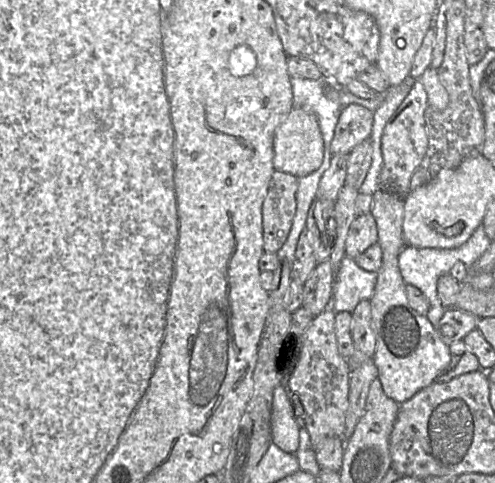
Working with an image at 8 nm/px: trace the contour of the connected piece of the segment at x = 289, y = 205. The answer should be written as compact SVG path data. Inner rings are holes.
M273 173L262 205L264 252L277 254L286 242L297 206L297 177Z

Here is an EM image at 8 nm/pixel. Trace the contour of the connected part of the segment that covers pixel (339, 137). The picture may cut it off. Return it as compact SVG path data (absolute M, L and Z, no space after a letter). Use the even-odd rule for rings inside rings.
M358 104L342 108L331 142L332 155L349 154L353 148L371 136L374 112Z

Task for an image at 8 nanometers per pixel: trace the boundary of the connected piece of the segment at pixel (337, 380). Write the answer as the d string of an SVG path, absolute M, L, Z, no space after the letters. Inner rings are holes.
M328 308L313 318L302 337L299 357L292 365L288 387L296 393L304 408L304 426L315 449L325 438L344 439L349 406L350 374L348 362L339 351L335 335L336 312Z

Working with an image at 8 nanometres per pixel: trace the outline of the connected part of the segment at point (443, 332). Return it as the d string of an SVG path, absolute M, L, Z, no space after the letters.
M446 309L444 315L435 327L441 340L448 346L463 340L472 330L477 329L479 318L473 314L458 309Z

